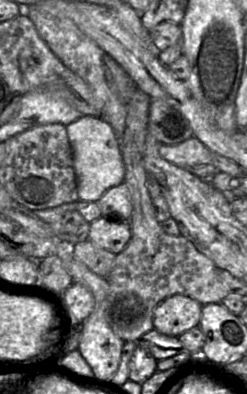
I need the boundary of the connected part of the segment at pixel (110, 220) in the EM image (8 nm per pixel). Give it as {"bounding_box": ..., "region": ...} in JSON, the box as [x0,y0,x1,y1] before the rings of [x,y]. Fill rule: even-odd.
{"bounding_box":[88,213,131,255],"region":[[[119,213],[102,216],[90,223],[88,239],[98,247],[117,255],[131,239],[130,224]]]}

